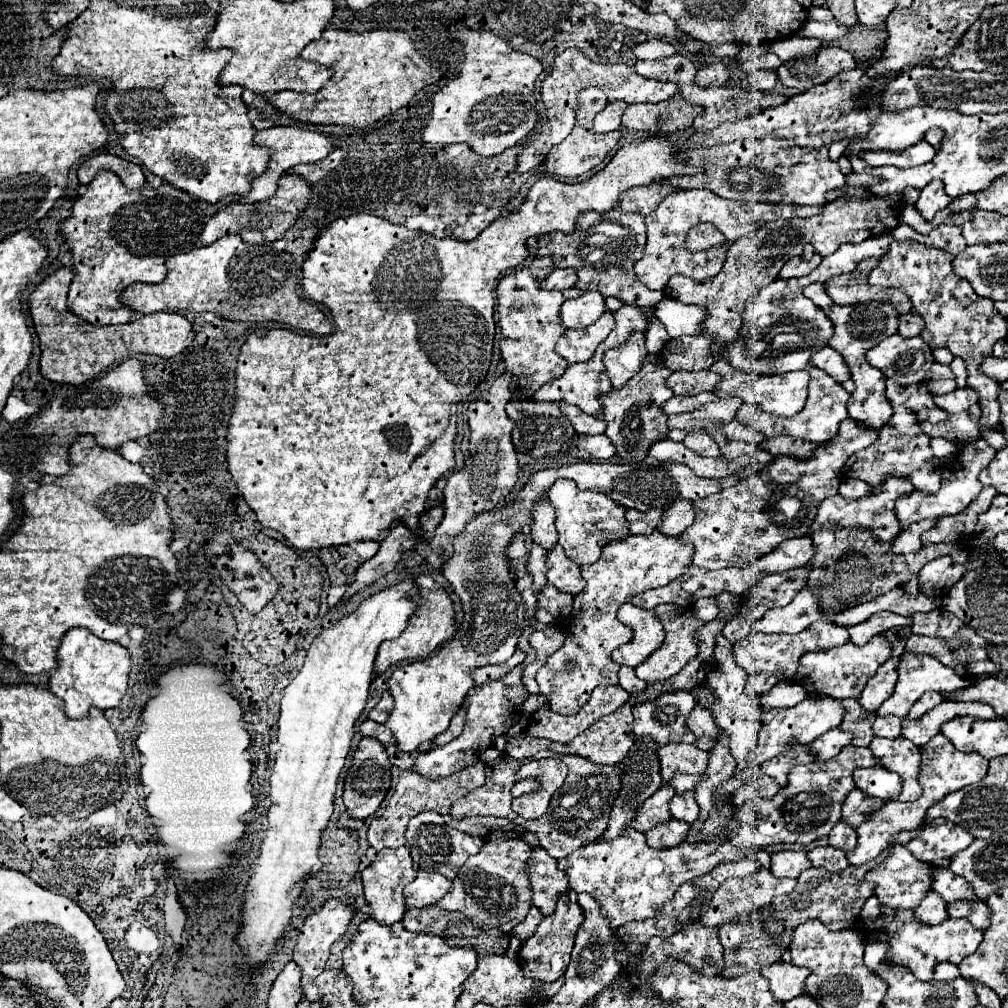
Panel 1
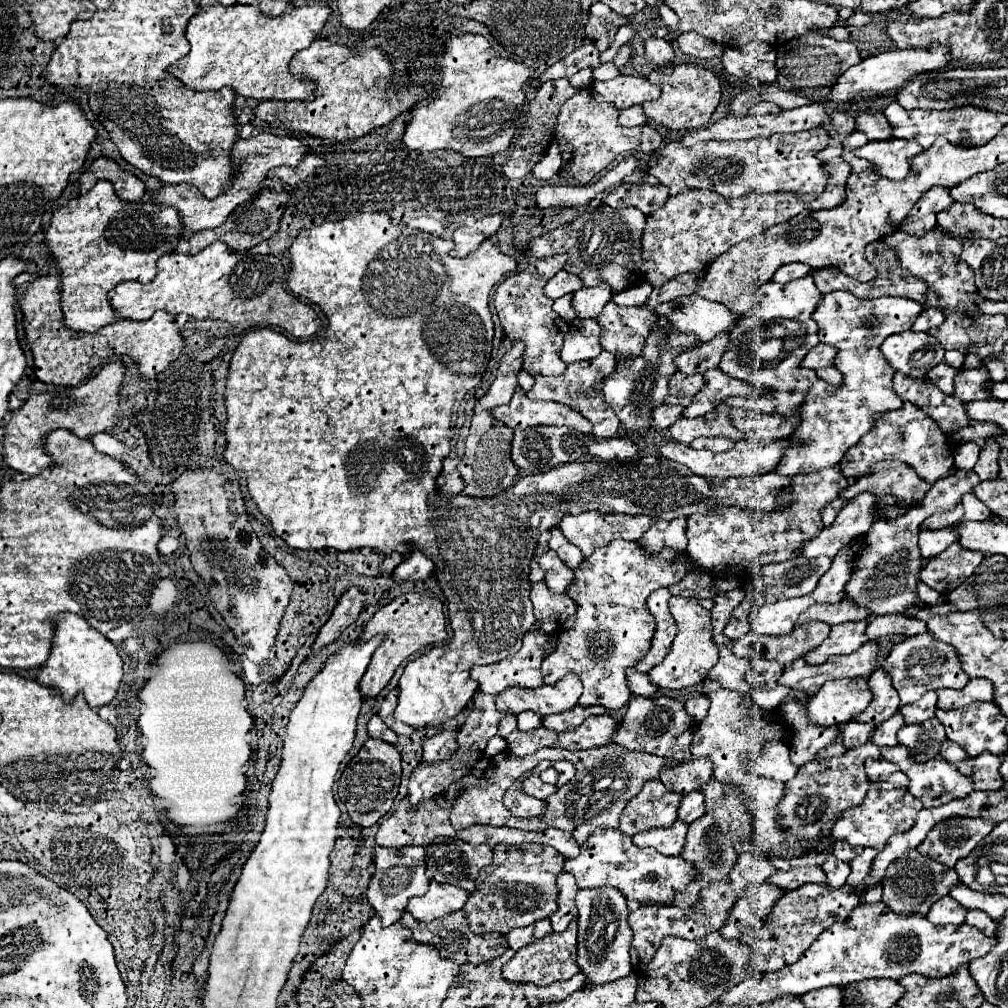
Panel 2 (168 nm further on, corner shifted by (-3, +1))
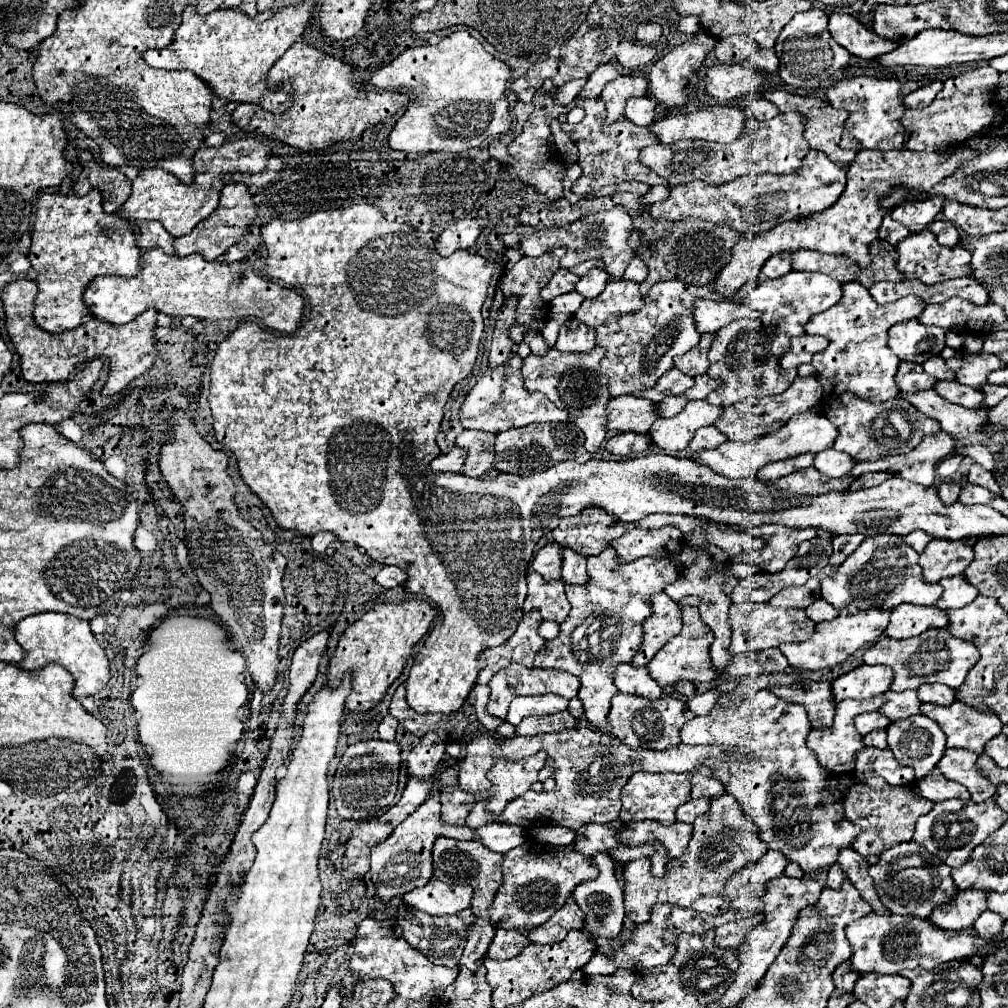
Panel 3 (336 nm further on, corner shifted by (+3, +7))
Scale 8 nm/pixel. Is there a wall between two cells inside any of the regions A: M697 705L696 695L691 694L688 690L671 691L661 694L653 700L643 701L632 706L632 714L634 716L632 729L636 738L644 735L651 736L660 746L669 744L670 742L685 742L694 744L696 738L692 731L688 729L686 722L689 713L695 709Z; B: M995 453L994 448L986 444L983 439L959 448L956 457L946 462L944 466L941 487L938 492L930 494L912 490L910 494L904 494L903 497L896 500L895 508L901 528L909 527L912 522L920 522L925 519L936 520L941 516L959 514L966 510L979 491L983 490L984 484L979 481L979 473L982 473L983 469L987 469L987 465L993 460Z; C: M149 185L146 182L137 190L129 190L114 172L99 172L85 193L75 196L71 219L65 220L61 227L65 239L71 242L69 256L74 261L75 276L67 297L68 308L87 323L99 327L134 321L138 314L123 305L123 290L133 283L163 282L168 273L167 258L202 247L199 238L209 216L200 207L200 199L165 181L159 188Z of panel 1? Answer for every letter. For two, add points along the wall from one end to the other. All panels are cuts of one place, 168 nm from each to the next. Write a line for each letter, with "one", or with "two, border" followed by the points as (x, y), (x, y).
A: one
B: one
C: one

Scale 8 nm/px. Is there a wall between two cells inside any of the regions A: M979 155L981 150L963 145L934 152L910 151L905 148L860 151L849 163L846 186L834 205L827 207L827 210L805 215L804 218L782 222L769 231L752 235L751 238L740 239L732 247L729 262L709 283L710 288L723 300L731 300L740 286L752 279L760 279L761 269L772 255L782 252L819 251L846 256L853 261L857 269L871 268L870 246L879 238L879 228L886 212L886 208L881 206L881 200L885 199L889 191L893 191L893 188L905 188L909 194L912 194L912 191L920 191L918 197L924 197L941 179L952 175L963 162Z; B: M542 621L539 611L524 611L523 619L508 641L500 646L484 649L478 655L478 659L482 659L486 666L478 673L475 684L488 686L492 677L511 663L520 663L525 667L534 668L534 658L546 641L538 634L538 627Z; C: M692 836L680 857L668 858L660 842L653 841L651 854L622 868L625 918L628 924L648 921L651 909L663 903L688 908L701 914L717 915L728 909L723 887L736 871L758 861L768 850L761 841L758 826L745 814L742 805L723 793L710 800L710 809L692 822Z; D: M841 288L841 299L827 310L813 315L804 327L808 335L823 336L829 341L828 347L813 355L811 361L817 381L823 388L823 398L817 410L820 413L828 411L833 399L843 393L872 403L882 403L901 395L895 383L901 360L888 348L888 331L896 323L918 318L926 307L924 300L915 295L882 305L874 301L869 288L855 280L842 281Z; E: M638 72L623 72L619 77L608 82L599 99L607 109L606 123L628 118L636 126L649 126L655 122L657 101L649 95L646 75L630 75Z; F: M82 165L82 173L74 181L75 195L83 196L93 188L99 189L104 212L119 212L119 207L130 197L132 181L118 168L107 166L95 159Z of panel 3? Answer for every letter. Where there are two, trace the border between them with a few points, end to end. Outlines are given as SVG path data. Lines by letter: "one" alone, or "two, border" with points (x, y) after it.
A: one
B: one
C: two, border (648, 858), (650, 871), (654, 875), (663, 875), (667, 871), (667, 863), (670, 859)
D: one
E: two, border (647, 95), (629, 98), (624, 104), (624, 117)
F: one

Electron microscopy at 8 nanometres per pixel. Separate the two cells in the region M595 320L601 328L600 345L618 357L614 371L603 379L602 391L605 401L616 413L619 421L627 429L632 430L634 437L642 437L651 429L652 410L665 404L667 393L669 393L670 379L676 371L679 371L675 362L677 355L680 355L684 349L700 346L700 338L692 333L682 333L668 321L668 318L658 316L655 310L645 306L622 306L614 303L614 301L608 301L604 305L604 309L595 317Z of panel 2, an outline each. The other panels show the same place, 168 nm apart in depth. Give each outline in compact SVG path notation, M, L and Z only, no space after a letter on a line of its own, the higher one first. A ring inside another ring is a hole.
M608 301L595 317L601 328L600 345L617 357L638 355L658 317L655 310L645 306L622 306Z
M659 316L655 327L644 340L641 352L628 358L618 357L614 371L603 379L605 401L616 413L619 421L632 430L634 437L644 436L651 429L652 410L665 404L672 375L679 371L675 359L684 349L701 345L700 338L692 333L682 333L668 318Z

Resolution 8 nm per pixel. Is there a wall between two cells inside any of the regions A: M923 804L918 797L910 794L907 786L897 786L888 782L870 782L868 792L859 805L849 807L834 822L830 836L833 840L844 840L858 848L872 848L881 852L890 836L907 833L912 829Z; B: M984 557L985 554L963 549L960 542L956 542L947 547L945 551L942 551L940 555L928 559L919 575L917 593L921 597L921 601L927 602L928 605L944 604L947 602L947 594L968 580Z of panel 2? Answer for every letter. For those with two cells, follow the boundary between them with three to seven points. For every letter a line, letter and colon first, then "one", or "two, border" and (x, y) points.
A: one
B: two, border (919, 581), (921, 580), (945, 597)

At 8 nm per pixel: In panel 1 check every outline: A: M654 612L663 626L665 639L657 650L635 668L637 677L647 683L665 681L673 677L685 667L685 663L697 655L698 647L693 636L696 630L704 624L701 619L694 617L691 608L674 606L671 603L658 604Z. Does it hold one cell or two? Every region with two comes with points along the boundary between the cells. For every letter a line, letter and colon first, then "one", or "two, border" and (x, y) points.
A: one

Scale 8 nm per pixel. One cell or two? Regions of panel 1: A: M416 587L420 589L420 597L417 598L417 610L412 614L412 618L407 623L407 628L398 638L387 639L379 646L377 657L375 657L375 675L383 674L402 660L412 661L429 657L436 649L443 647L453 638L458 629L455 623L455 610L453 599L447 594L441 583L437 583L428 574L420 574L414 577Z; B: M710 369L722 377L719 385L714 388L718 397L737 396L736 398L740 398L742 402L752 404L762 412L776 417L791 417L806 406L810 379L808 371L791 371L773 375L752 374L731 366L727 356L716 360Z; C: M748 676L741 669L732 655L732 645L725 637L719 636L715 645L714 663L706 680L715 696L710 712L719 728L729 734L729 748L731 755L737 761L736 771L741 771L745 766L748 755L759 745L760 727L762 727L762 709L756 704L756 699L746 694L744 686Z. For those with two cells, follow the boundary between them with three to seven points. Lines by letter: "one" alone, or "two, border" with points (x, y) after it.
A: one
B: one
C: one

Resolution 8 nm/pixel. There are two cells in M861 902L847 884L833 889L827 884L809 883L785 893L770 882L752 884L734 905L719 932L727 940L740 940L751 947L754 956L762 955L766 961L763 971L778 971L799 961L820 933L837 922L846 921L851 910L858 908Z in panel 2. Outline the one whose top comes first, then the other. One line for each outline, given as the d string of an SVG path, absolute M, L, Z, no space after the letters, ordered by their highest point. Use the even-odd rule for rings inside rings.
M770 882L752 884L734 905L727 923L719 930L720 935L727 940L739 940L745 930L760 929L783 894L782 889L775 888Z
M827 884L801 885L798 889L785 892L776 901L763 927L745 930L739 940L752 948L754 956L764 957L766 967L763 971L778 971L799 961L820 933L826 932L837 922L846 921L851 910L858 908L861 902L862 899L847 884L839 889L833 889Z

